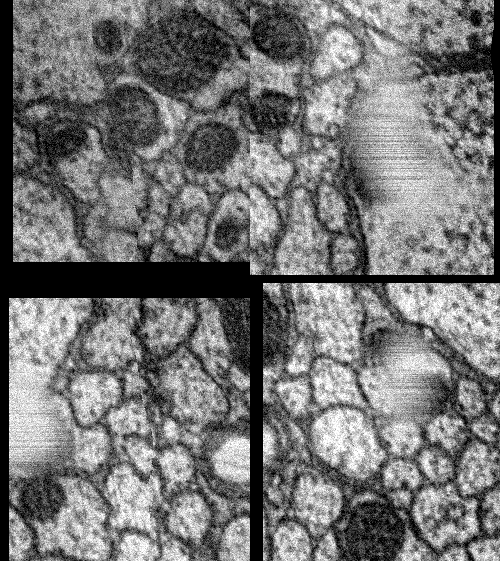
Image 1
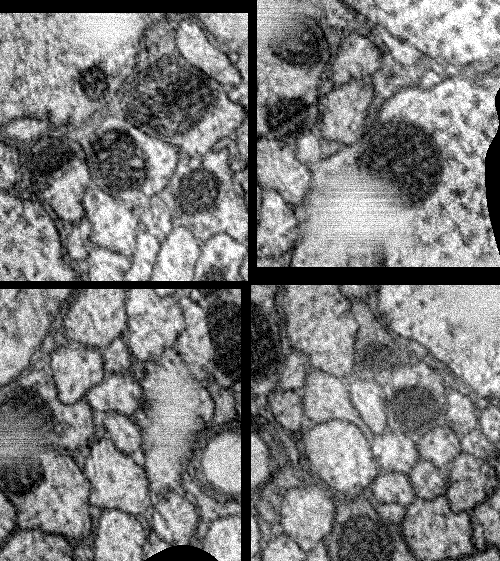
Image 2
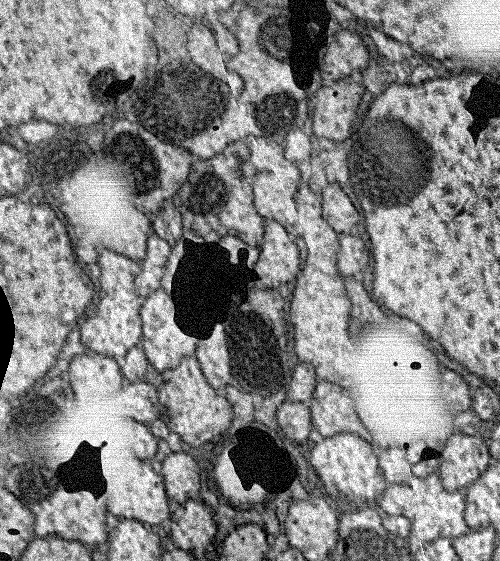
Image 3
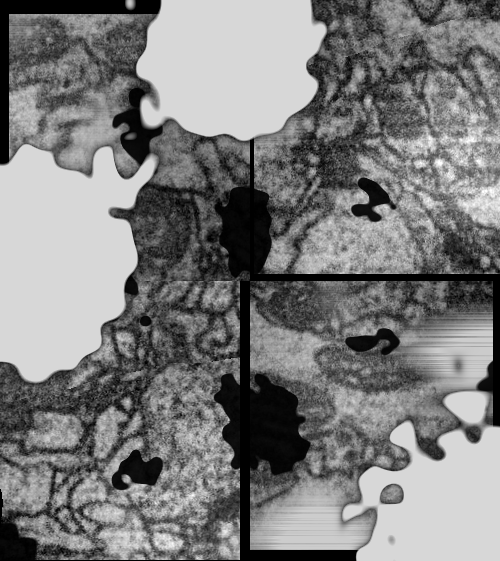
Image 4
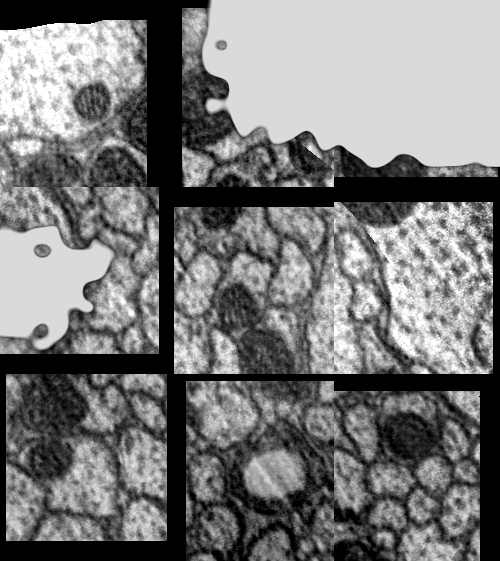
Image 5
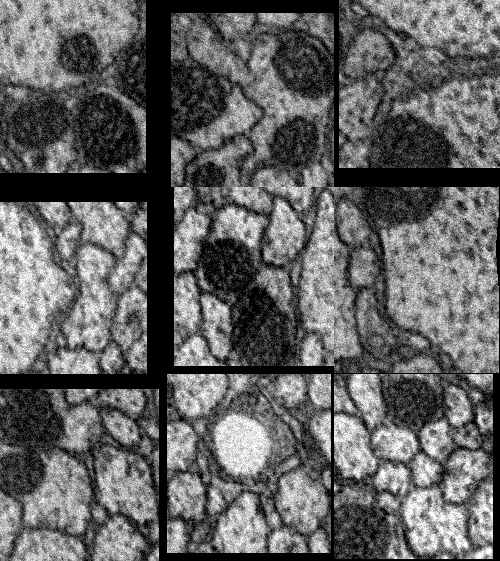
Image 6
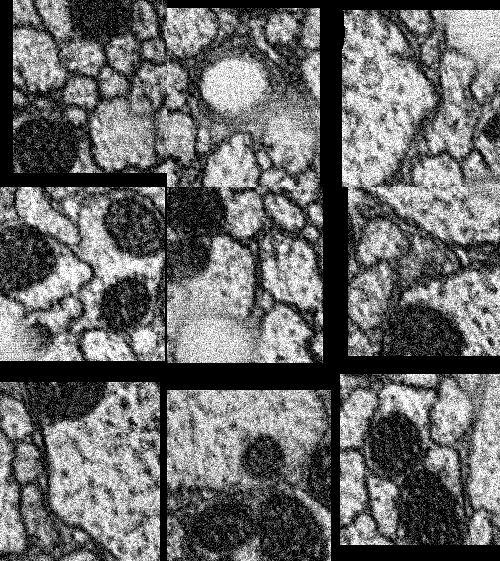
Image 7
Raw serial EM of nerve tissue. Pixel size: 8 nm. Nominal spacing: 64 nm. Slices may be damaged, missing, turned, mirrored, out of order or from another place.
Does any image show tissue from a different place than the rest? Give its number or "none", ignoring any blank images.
4

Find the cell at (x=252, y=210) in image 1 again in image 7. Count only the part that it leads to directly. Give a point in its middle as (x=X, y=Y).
(x=451, y=418)

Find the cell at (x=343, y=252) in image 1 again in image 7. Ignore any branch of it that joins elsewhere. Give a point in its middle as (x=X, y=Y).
(x=27, y=458)

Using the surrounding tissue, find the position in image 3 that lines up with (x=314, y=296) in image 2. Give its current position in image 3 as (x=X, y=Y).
(x=320, y=309)

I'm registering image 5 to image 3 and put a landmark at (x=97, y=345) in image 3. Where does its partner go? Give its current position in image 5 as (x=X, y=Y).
(x=94, y=323)

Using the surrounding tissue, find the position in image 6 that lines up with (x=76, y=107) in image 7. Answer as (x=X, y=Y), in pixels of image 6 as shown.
(x=390, y=493)

